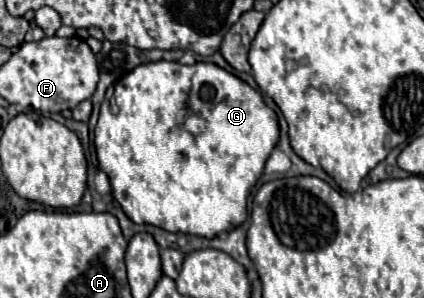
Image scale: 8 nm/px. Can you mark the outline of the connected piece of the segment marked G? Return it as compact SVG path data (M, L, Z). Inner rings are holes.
M158 60L158 62L140 64L136 70L132 70L128 76L124 76L120 82L116 82L106 92L94 134L96 134L94 146L96 146L100 170L104 170L108 174L110 184L112 184L112 194L130 220L134 220L136 224L152 224L152 226L158 226L158 228L168 230L168 232L184 232L184 234L214 238L220 232L234 230L236 226L240 226L248 218L248 210L246 210L248 204L246 202L248 202L250 190L258 182L258 178L262 176L264 162L268 160L270 152L274 150L278 136L280 136L280 130L278 130L278 116L272 108L266 106L262 94L258 90L250 88L238 76L222 70L220 66L211 62L196 62L194 66L182 66L178 62Z

